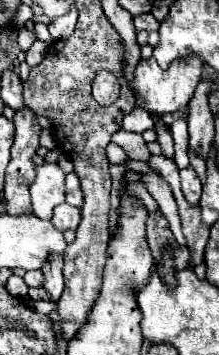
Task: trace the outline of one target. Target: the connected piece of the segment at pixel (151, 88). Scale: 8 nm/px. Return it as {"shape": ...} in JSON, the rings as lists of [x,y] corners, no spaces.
{"shape":[[[195,55],[187,57],[187,59],[175,59],[169,69],[161,69],[157,67],[157,61],[153,57],[149,59],[141,59],[137,69],[135,69],[135,93],[139,93],[145,99],[145,105],[149,111],[157,113],[157,115],[165,115],[165,113],[175,113],[183,107],[187,107],[187,103],[193,97],[193,91],[197,87],[197,83],[201,81],[201,71],[203,71],[203,61],[197,59]]]}

